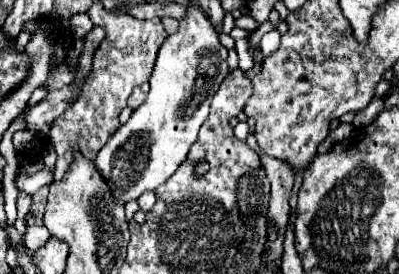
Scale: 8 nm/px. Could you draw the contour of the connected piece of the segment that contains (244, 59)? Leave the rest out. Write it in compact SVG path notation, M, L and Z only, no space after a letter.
M245 39L235 41L235 49L237 49L237 53L239 53L239 69L241 69L241 71L247 71L247 69L253 67L253 59L251 59L249 51L245 49L245 45L247 45Z

